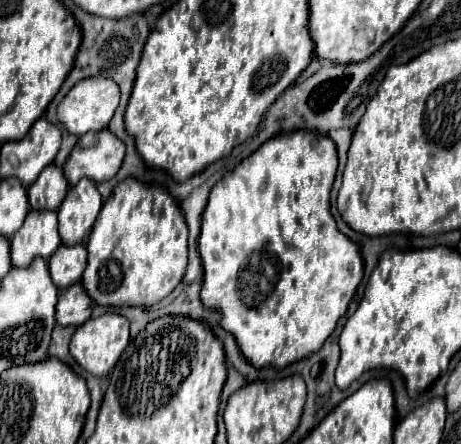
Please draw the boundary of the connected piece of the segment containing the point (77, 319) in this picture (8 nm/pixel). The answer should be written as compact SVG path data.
M75 283L71 287L67 287L67 291L59 293L59 301L55 307L55 317L57 323L67 327L67 325L83 325L89 317L91 317L91 307L93 301L87 295L87 291L83 289L81 283Z

